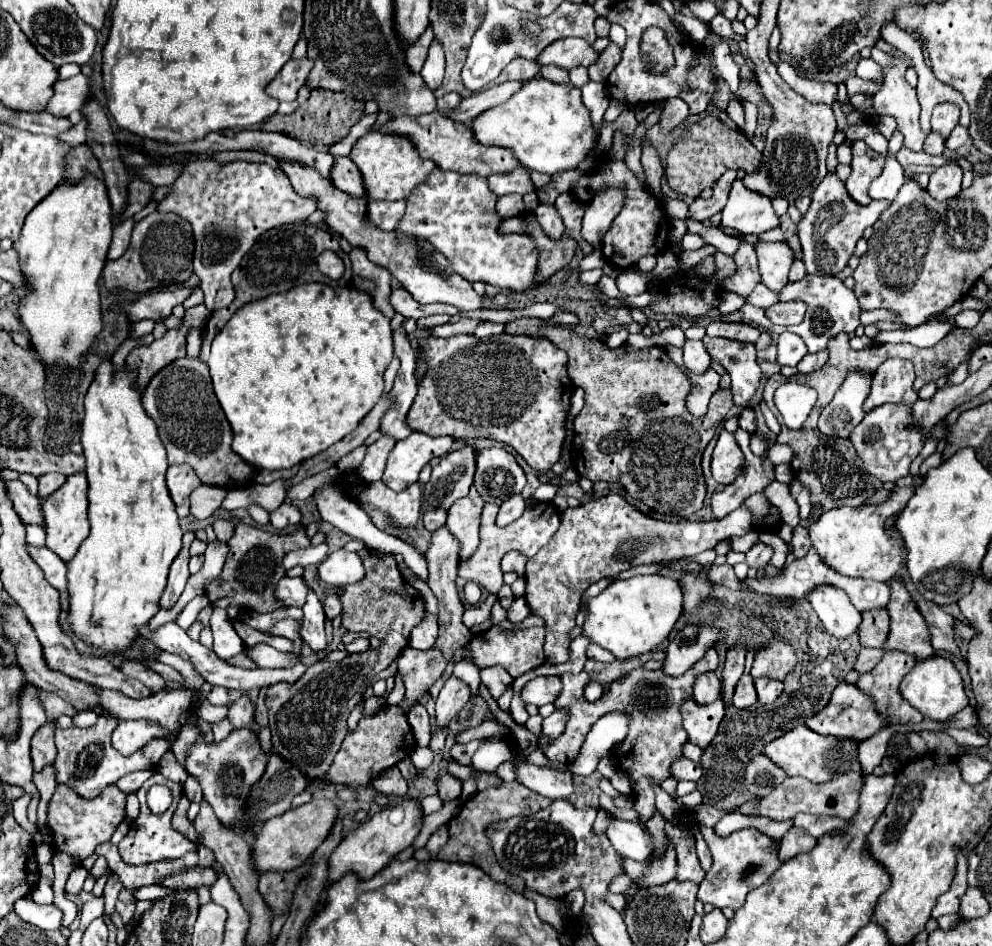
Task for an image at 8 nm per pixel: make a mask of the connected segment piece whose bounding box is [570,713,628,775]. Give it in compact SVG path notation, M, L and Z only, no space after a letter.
M608 713L600 717L586 737L580 757L570 765L576 775L588 775L596 771L602 757L612 757L612 749L626 737L628 717L624 713Z

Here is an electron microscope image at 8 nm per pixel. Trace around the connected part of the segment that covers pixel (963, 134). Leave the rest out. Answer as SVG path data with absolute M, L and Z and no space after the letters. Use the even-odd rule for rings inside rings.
M956 125L954 129L952 129L952 133L948 135L948 139L946 139L946 147L948 149L952 149L952 151L956 151L958 147L962 147L966 141L970 139L970 135L968 135L968 129L966 127L962 127L962 125Z

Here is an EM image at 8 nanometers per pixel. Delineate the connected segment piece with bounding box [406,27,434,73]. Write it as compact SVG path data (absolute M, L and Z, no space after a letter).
M428 27L428 31L418 39L418 43L414 43L414 45L410 45L410 49L406 49L406 61L408 61L408 67L414 69L414 73L418 73L422 69L432 39L434 39L432 27Z

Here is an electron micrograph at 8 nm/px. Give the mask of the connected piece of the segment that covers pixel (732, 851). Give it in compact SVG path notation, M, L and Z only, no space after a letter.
M700 827L710 851L712 851L712 867L706 871L704 881L698 885L698 899L702 903L712 903L718 909L732 907L738 909L744 905L748 891L760 887L780 865L778 847L774 839L760 833L754 827L740 829L730 837L718 837L712 827Z

